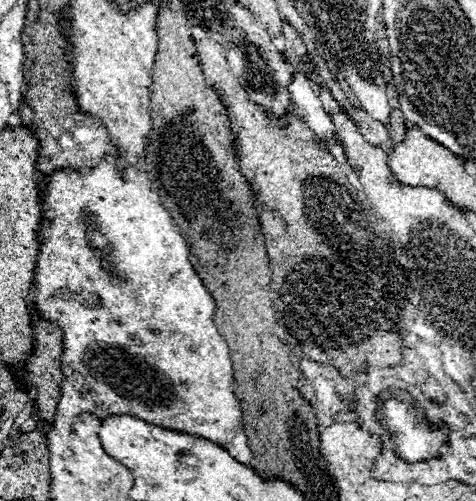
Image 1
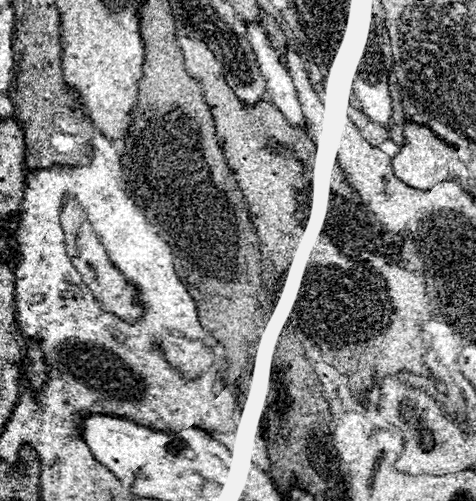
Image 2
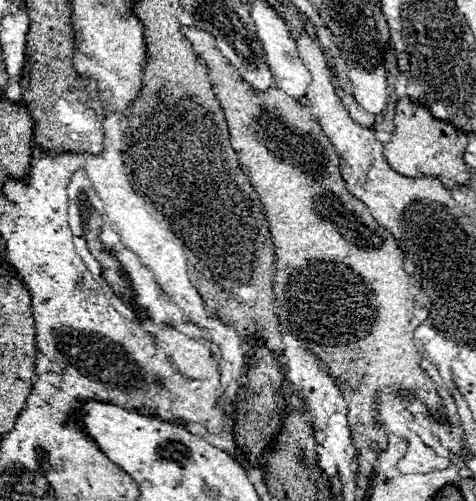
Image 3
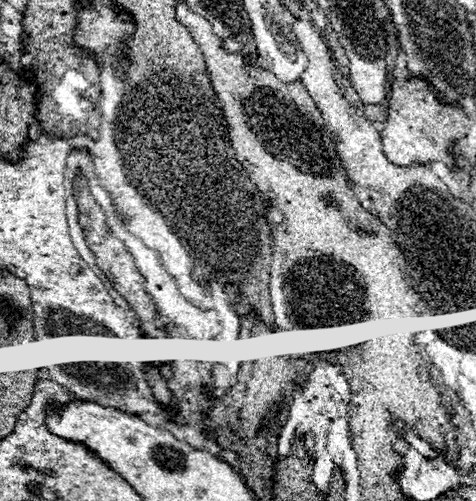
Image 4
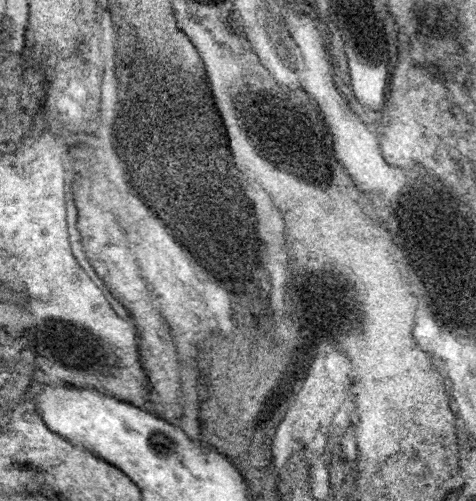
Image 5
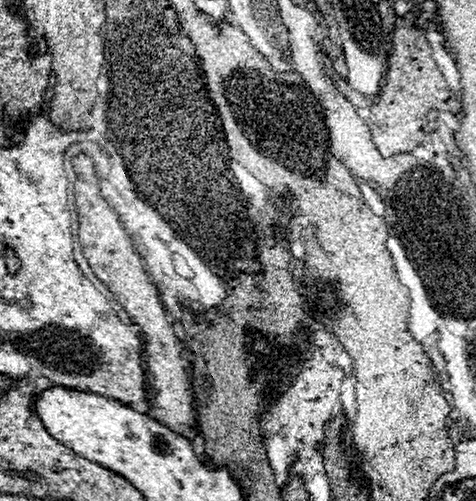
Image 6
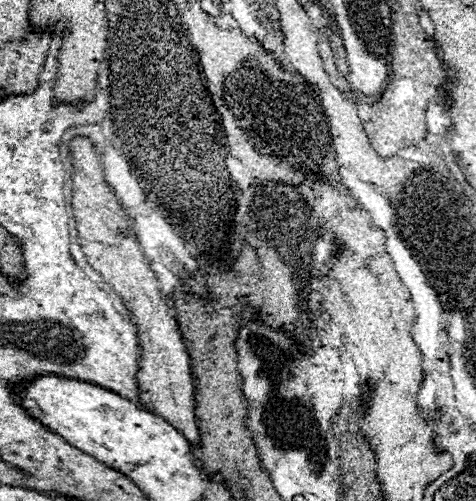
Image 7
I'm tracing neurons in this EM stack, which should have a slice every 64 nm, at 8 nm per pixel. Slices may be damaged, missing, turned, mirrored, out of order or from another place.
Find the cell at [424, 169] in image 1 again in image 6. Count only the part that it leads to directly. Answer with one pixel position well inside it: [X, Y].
[399, 119]

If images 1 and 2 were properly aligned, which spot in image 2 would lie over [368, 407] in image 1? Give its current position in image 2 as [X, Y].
[380, 403]

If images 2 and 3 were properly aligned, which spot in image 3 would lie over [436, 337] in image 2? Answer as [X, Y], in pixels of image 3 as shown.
[424, 341]

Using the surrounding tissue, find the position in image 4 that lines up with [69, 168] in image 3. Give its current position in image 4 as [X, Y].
[68, 163]

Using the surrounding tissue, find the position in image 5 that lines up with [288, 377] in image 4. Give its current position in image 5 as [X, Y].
[287, 368]

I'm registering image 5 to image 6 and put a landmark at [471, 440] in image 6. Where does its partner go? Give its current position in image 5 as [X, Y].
[474, 447]

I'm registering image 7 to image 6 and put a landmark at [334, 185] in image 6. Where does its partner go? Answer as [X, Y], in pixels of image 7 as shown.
[337, 192]

